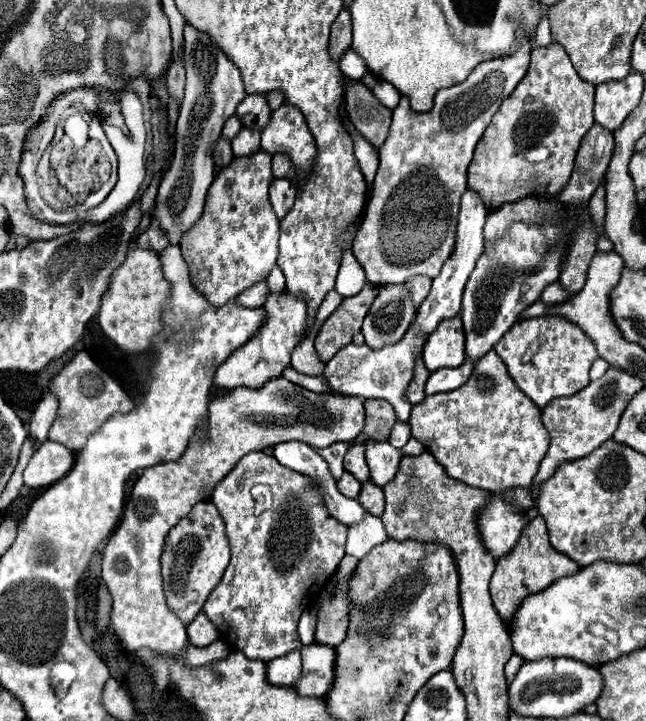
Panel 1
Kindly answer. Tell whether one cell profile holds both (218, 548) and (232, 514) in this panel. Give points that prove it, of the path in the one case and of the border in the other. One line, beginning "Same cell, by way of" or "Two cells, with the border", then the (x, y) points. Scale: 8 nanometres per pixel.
Two cells, with the border (206, 602), (212, 589), (218, 585), (220, 579), (224, 576), (231, 559), (231, 549), (228, 536), (226, 535), (224, 520), (214, 503), (210, 500)

